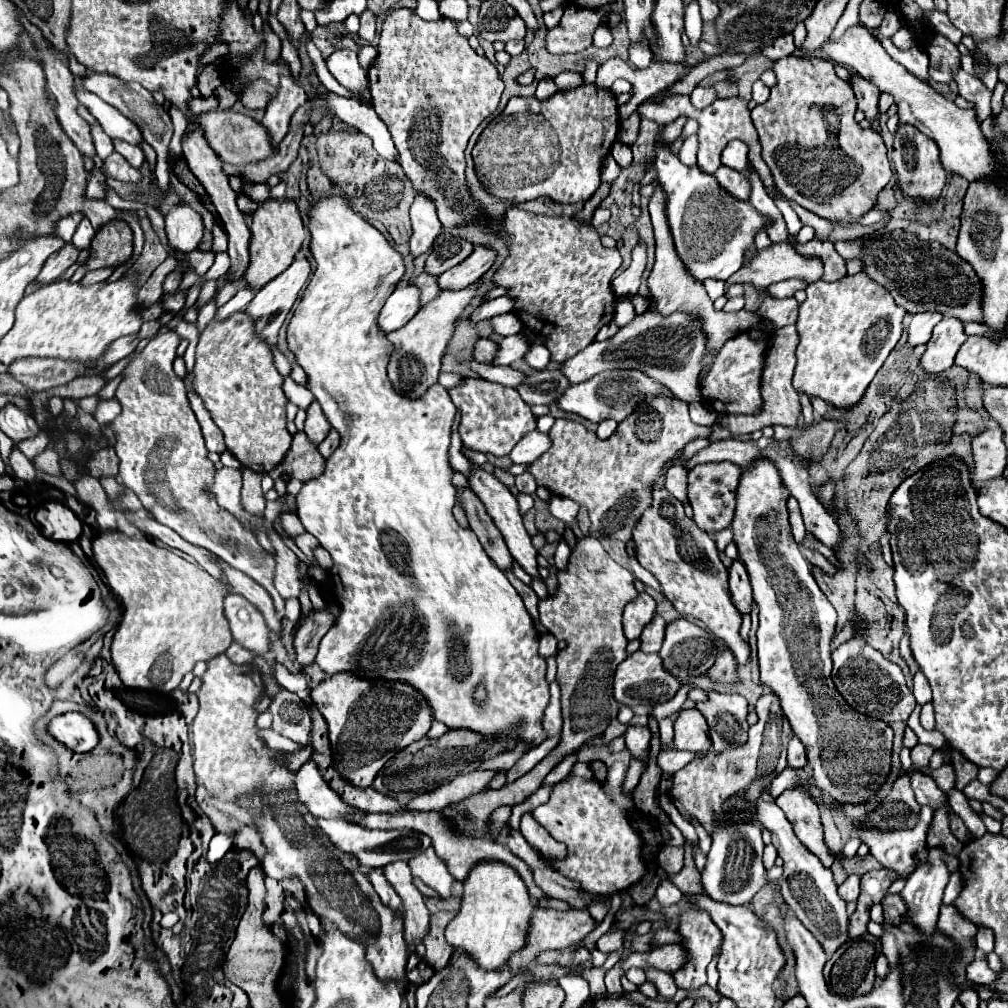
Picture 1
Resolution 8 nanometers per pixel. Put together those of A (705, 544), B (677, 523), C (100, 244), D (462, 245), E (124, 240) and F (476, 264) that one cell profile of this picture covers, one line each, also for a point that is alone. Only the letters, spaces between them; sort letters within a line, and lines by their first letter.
A B
C E
D
F

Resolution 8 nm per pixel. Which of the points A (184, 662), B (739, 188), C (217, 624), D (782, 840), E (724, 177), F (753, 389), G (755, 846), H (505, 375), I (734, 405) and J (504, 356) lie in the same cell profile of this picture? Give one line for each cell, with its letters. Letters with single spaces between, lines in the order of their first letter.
A C
B E
D
F I
G
H
J

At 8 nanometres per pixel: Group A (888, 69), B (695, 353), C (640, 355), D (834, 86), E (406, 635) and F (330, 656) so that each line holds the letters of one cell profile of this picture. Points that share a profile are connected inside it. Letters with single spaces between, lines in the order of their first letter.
A
B C
D
E F

